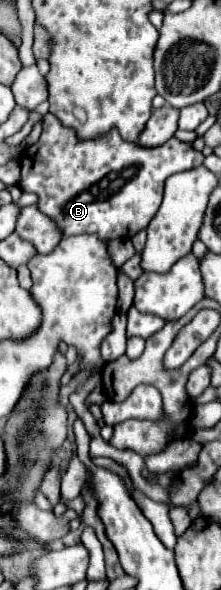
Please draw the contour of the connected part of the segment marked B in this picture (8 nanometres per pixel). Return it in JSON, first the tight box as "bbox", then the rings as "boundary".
{"bbox":[18,113,204,239],"boundary":[[[50,113],[44,117],[42,127],[44,129],[38,143],[26,147],[20,153],[22,177],[18,181],[18,187],[22,191],[32,191],[38,195],[38,209],[62,229],[62,237],[94,233],[100,239],[106,239],[124,237],[124,231],[140,231],[140,227],[144,229],[162,203],[164,181],[170,175],[198,167],[204,161],[204,155],[200,151],[194,151],[190,143],[182,143],[176,137],[168,139],[160,147],[142,147],[138,143],[128,143],[118,135],[116,129],[110,129],[98,139],[78,139],[74,129],[64,127]]]}

